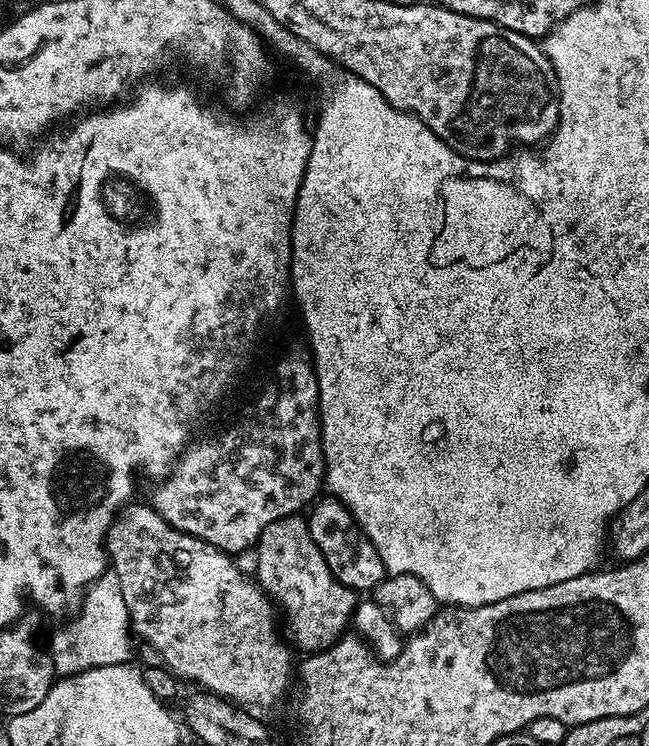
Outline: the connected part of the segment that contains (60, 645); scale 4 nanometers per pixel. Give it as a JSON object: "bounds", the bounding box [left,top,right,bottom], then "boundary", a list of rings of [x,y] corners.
{"bounds":[46,576,134,677],"boundary":[[[115,576],[94,579],[85,589],[81,602],[80,616],[62,632],[54,633],[46,646],[53,673],[66,677],[92,667],[131,663],[134,660],[134,633],[118,579]]]}

